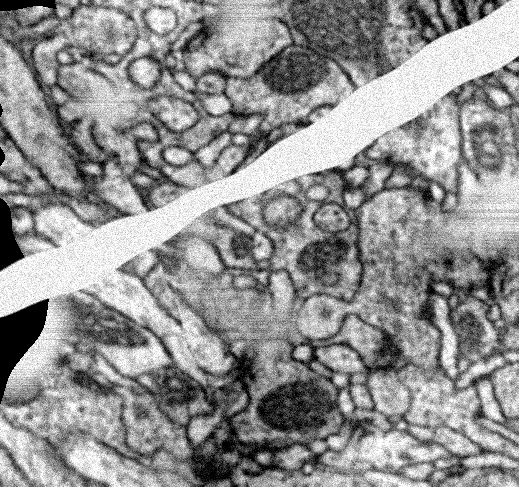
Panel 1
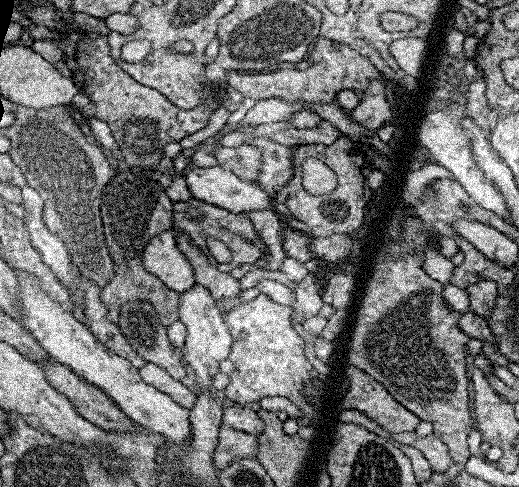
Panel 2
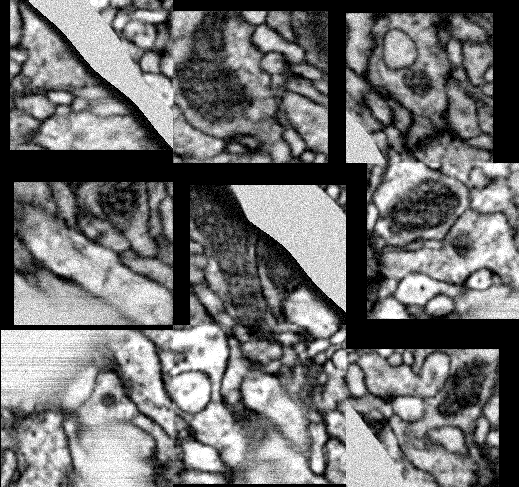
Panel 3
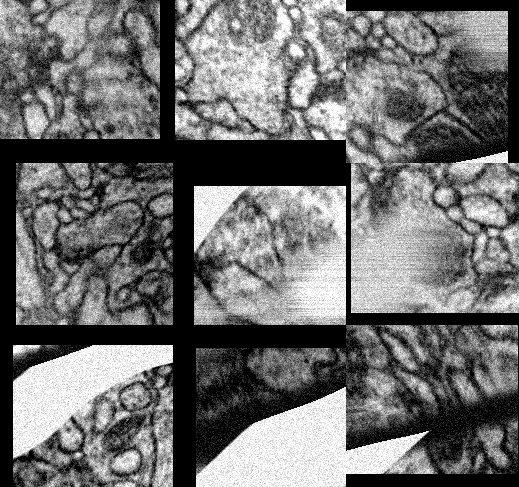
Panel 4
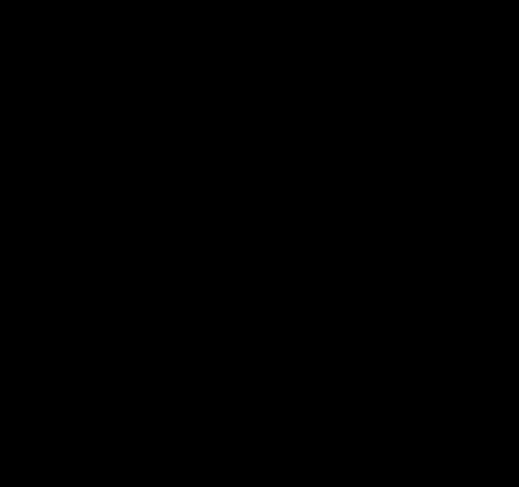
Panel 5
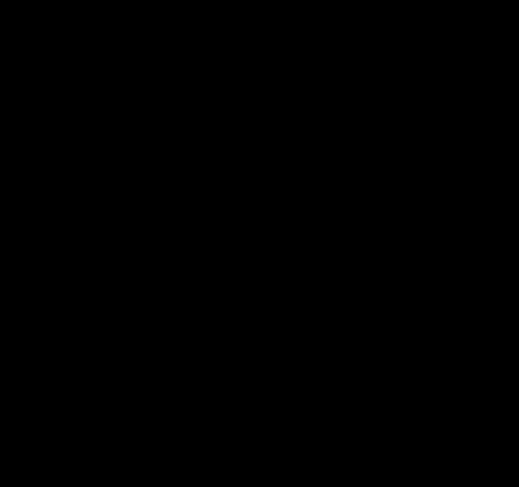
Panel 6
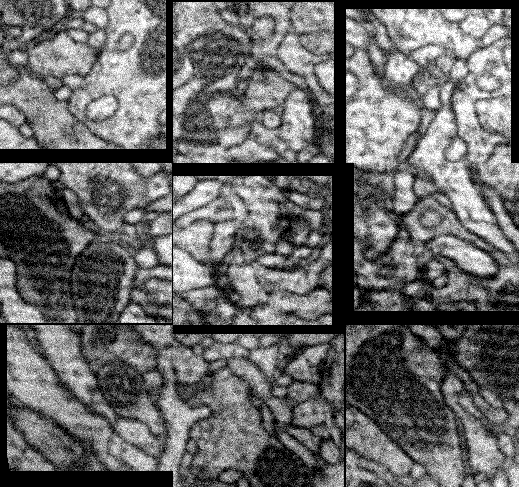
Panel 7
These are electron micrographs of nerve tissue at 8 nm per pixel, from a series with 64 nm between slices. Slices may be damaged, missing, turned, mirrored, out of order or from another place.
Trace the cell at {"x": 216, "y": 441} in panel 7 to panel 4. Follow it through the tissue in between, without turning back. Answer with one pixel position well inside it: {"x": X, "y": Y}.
{"x": 406, "y": 207}

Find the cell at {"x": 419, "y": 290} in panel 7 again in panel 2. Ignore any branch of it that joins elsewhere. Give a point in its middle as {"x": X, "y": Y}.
{"x": 438, "y": 267}

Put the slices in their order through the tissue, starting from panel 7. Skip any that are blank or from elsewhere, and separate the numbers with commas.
7, 2, 3, 4, 1

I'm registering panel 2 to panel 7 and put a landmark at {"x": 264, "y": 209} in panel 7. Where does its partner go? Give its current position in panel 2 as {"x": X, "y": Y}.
{"x": 350, "y": 179}

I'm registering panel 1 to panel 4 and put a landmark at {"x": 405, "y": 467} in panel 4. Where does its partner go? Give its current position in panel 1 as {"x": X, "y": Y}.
{"x": 440, "y": 160}

